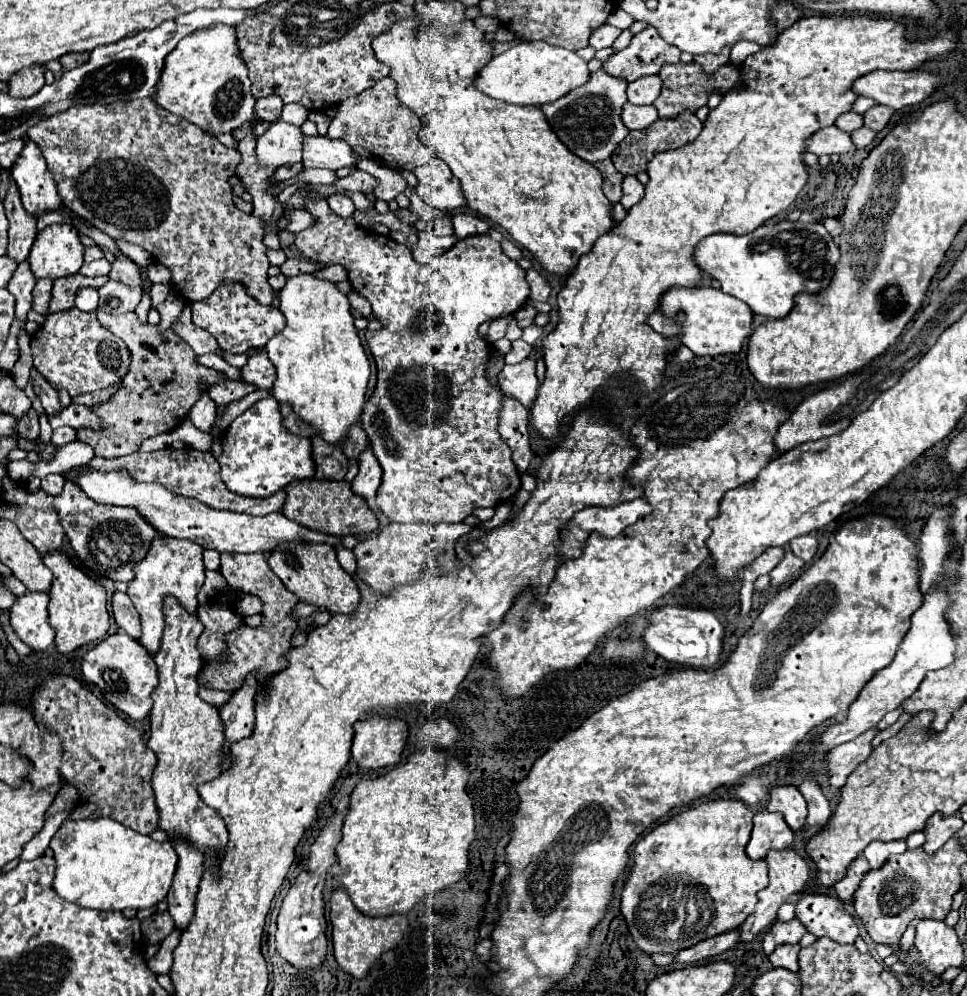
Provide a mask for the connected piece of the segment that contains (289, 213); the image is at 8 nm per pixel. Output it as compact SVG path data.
M286 210L284 212L286 214L286 218L288 218L288 224L286 224L286 230L290 230L290 232L300 232L300 230L304 230L304 228L308 228L308 226L312 226L312 216L306 212L306 210Z

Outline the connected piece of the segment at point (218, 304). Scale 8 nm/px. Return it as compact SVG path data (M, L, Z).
M238 284L222 286L222 290L216 290L210 298L196 302L192 306L192 322L208 330L218 340L222 350L234 354L246 352L250 348L262 348L274 334L284 328L284 316L276 306L260 306Z

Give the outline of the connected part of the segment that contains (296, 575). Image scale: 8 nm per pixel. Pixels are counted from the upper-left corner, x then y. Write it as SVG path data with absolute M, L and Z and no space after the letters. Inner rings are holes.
M286 546L286 550L274 550L268 562L274 574L278 574L284 586L288 586L300 602L314 604L330 614L354 614L358 608L360 590L354 578L340 568L332 546Z

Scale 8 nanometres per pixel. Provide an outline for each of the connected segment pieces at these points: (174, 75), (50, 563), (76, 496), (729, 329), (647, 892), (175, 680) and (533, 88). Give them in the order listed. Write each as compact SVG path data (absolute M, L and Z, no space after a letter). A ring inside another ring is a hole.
M212 26L210 30L196 30L182 38L166 56L152 100L166 112L196 124L212 138L218 134L232 134L250 122L254 118L256 100L250 94L248 70L238 56L234 28Z
M62 552L58 554L48 554L44 558L44 564L52 570L54 582L48 592L50 604L48 604L48 620L50 626L56 632L56 648L62 654L70 654L76 648L90 644L90 642L100 642L106 638L108 628L110 628L110 616L106 610L106 590L102 584L90 580L82 570L78 570Z
M68 478L62 492L54 496L54 508L58 512L58 522L64 528L64 536L76 554L76 560L94 580L110 578L114 582L130 582L134 578L132 568L146 558L152 542L156 538L164 538L164 534L160 534L146 518L142 518L136 508L98 504L82 494L80 486Z
M672 288L660 300L660 312L648 318L648 324L666 336L674 336L682 332L682 342L688 346L696 356L716 356L716 354L734 354L742 348L744 340L752 334L752 310L738 302L738 298L724 294L718 288ZM676 310L684 310L684 326L672 322Z
M714 800L684 810L656 826L634 846L634 864L626 880L620 910L628 930L646 954L678 954L710 936L738 928L754 910L758 892L768 882L766 858L752 860L744 852L752 832L752 810L742 800Z
M166 598L164 606L164 636L160 652L154 656L158 666L160 684L152 694L154 706L150 712L150 738L148 748L158 756L152 788L156 792L156 806L160 810L160 830L168 834L168 842L186 840L202 856L210 856L210 870L218 874L218 864L228 842L228 830L210 806L206 806L196 790L200 782L214 780L222 772L222 720L218 708L198 698L198 672L202 670L202 658L196 642L204 630L196 614L188 614L178 606L176 598Z
M546 42L516 44L500 56L494 56L474 78L474 86L490 98L520 106L542 106L582 86L590 78L586 62L576 52L550 46Z

